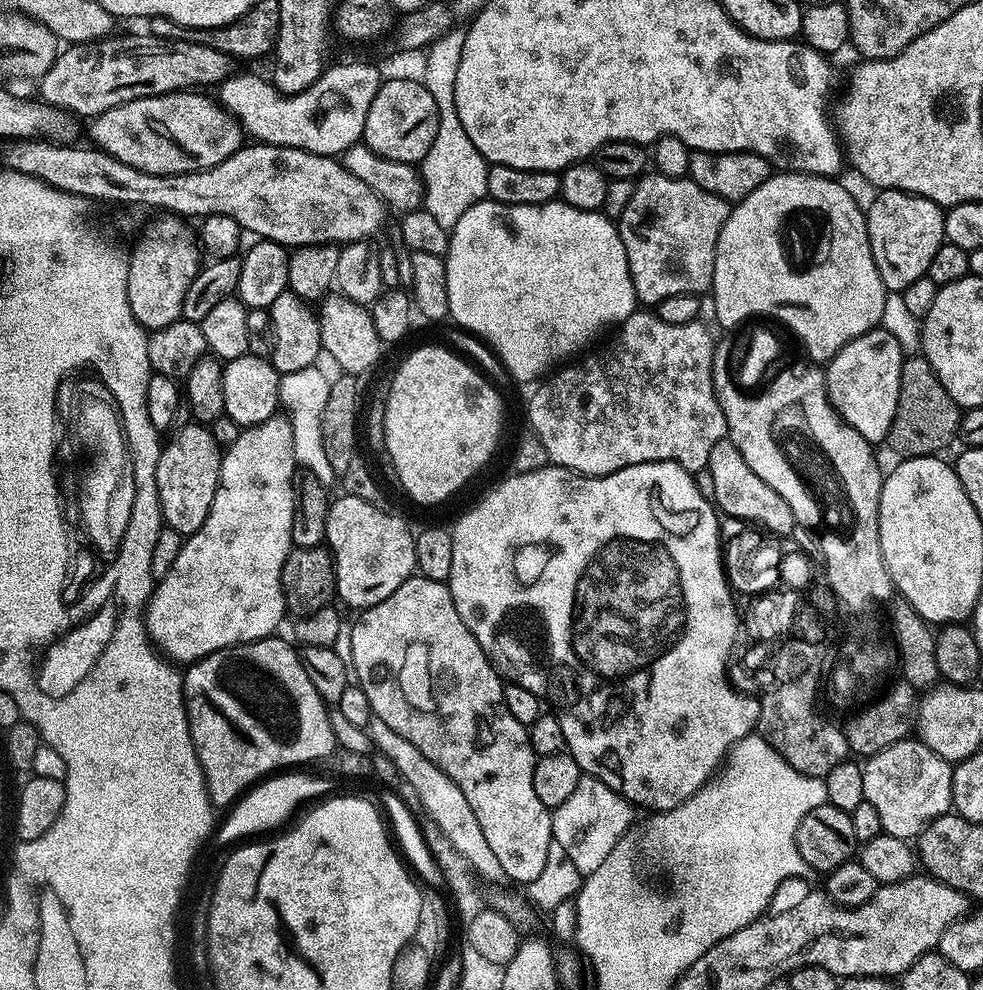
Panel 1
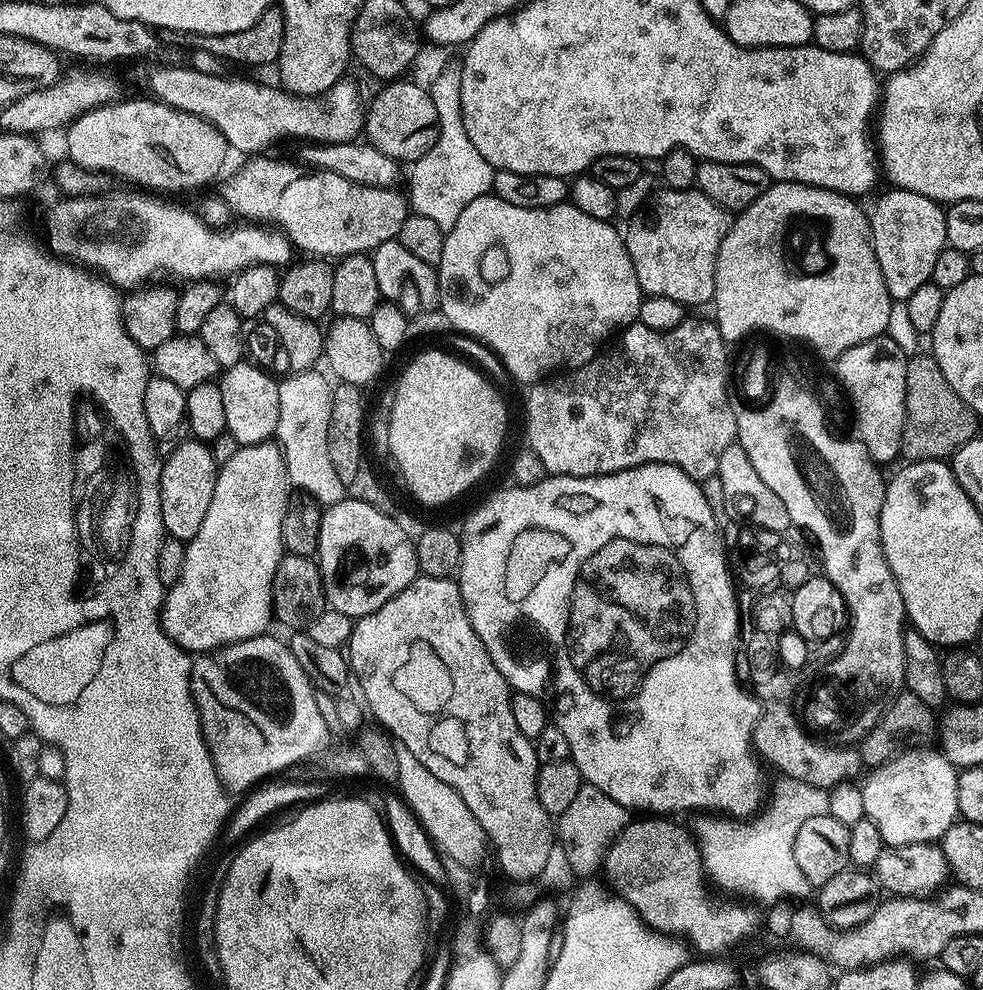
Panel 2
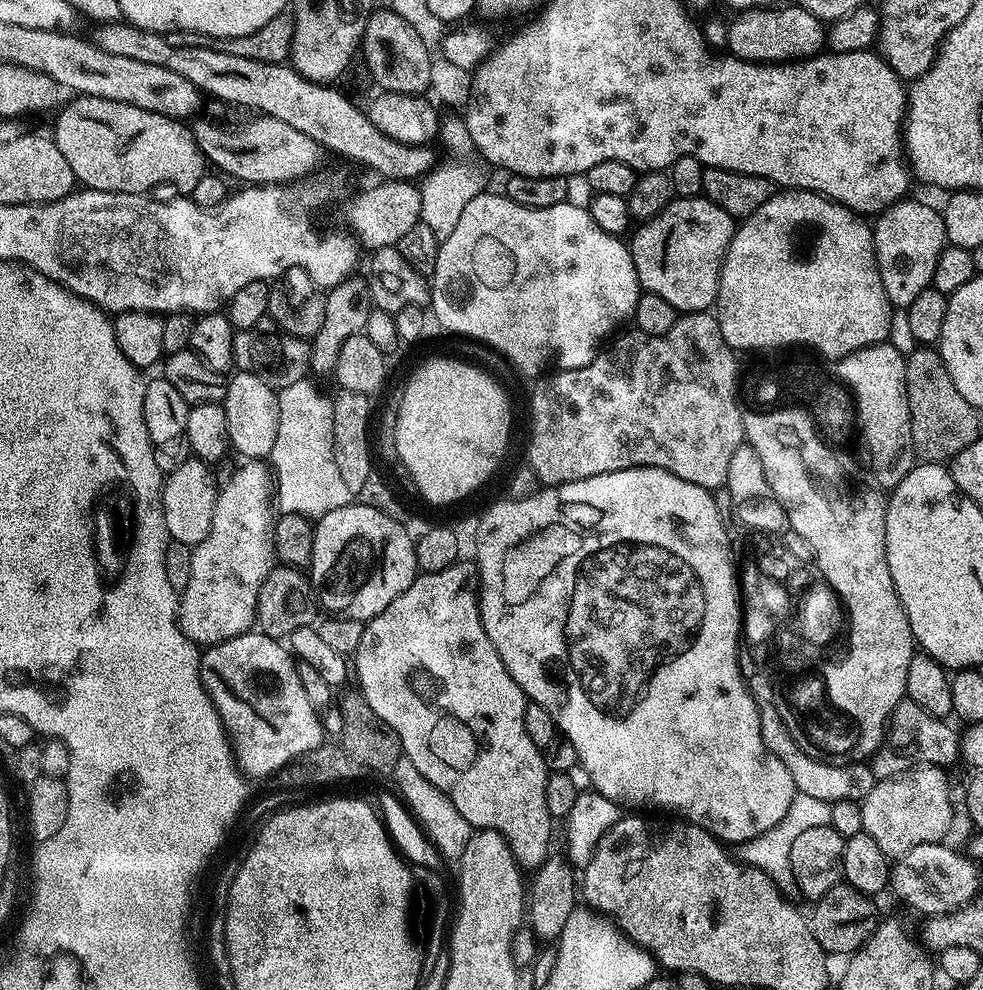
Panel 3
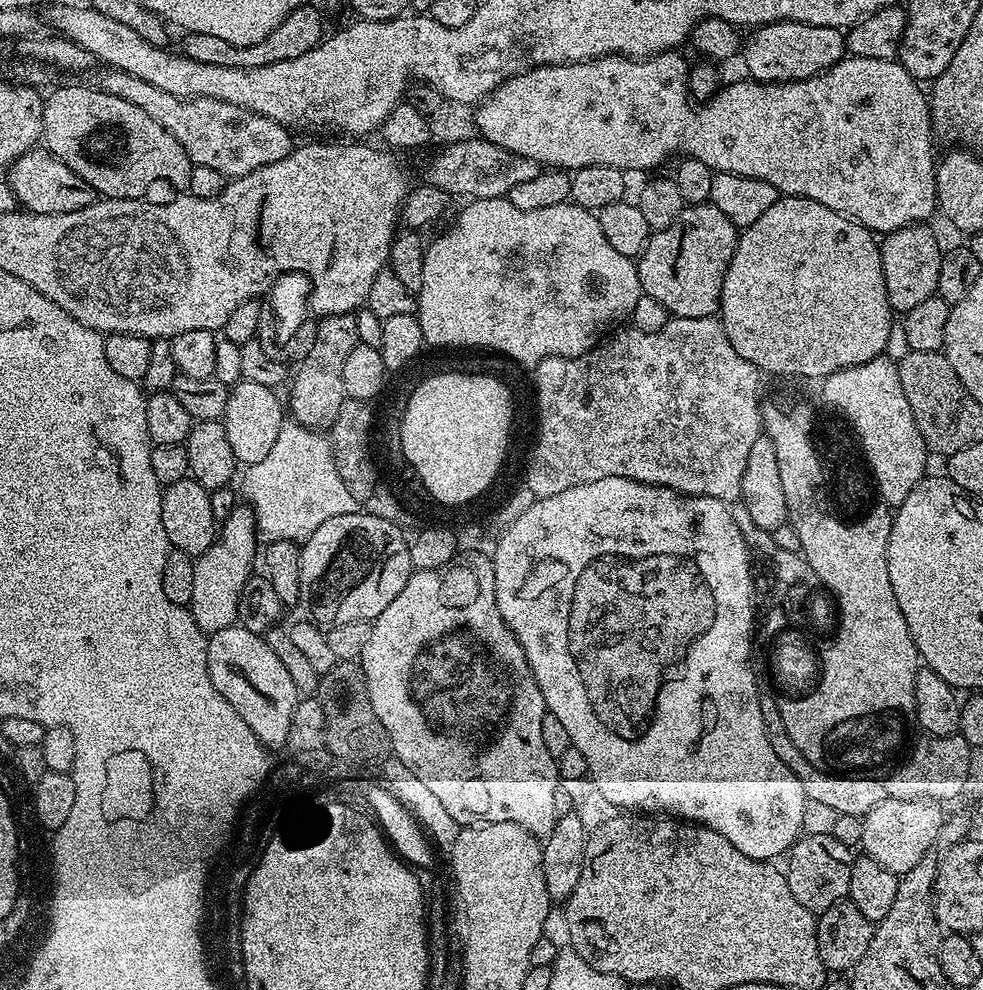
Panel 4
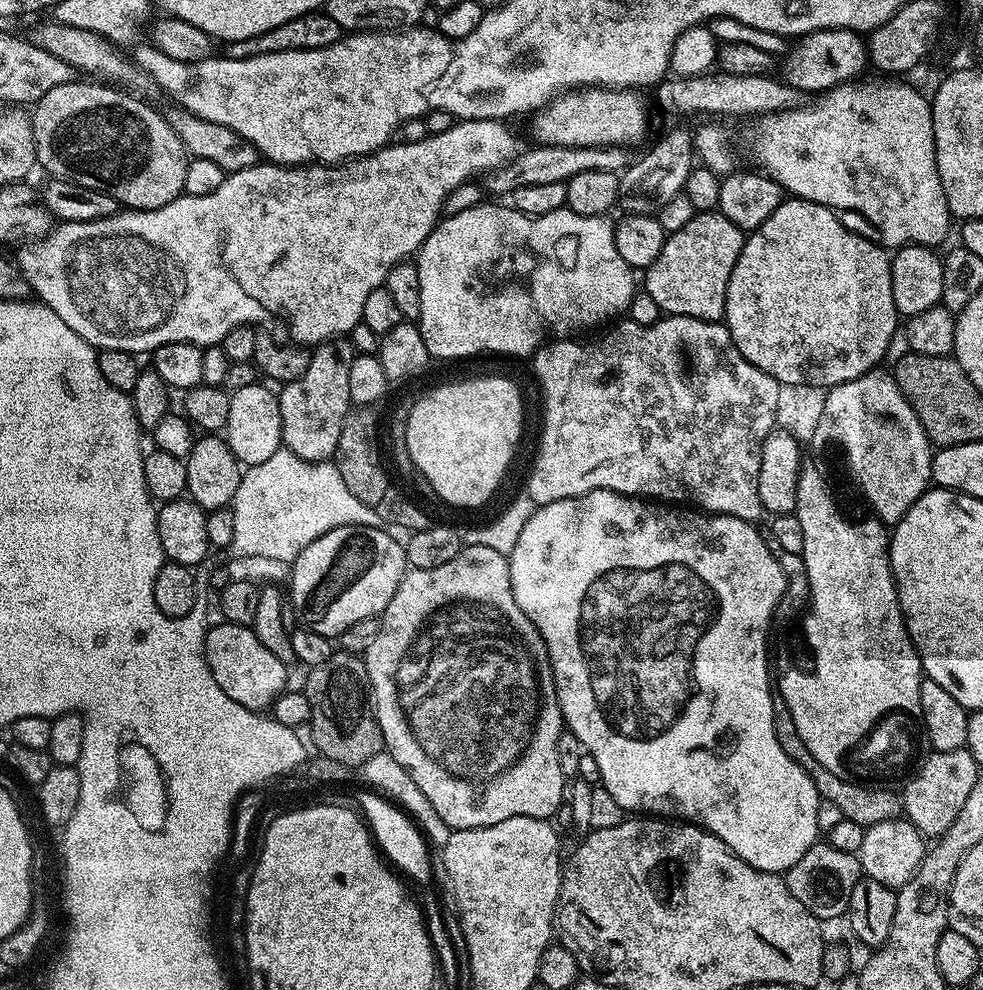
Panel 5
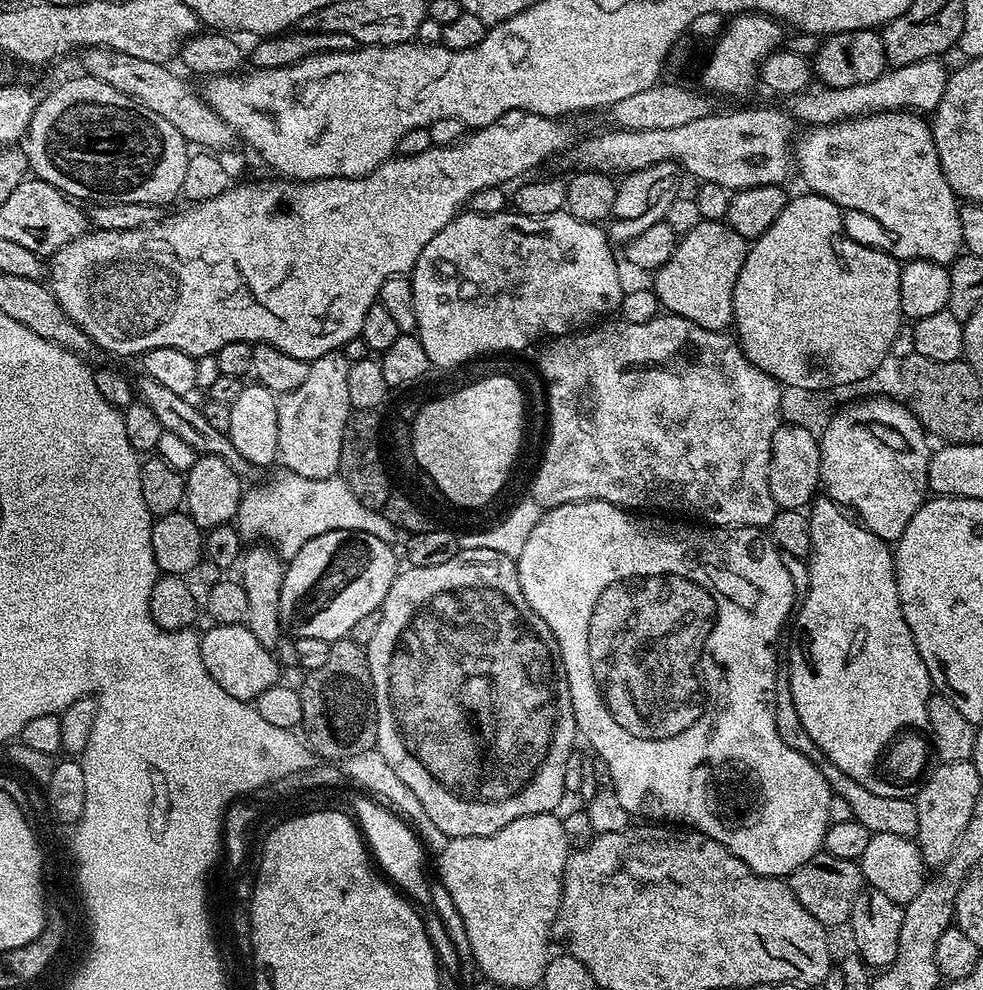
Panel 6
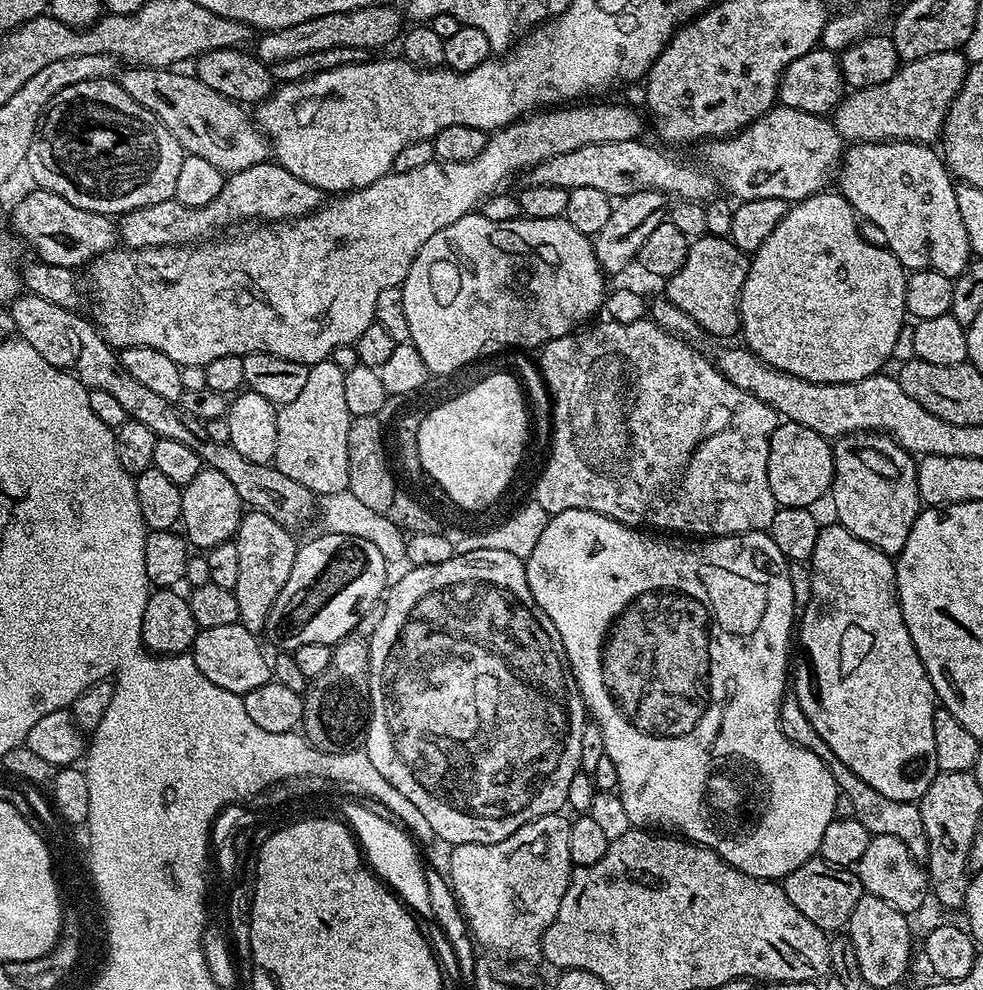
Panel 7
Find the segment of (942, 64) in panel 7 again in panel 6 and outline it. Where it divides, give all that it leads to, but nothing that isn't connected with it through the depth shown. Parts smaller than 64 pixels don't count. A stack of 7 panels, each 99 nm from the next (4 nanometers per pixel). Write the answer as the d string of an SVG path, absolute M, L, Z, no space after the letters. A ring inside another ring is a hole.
M933 58L914 62L910 66L901 68L889 67L874 82L862 82L862 86L846 86L845 88L817 87L815 90L799 92L787 97L786 111L793 121L804 123L804 126L815 126L817 124L836 124L839 120L852 120L856 116L869 116L875 112L903 112L905 110L917 114L935 113L938 102L942 102L942 94L946 94L946 82L948 81L949 69L940 65L939 59Z

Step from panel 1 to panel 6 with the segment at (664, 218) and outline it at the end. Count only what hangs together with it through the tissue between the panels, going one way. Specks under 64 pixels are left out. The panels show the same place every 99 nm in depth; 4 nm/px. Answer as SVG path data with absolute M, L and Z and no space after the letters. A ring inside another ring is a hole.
M701 220L694 230L683 233L677 239L674 254L670 254L670 262L657 268L654 273L654 291L660 299L661 309L673 316L681 316L706 330L722 332L733 327L734 321L734 286L738 282L738 274L746 262L749 241L742 238L742 234L734 234L734 230L724 220Z

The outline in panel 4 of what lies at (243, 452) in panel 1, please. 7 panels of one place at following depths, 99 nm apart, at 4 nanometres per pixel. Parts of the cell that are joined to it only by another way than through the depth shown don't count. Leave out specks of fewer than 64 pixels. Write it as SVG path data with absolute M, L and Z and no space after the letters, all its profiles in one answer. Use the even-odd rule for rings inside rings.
M237 506L232 513L223 520L218 528L218 542L210 545L201 556L195 557L196 565L194 566L194 598L190 605L190 611L194 622L205 634L211 634L218 630L226 630L237 623L239 614L240 596L243 594L243 588L254 575L252 563L257 563L258 548L256 552L256 540L258 533L256 531L256 519L247 507Z

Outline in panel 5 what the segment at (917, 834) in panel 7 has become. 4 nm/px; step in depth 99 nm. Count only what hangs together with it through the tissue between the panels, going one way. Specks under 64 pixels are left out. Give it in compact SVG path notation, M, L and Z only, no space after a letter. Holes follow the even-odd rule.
M773 699L772 705L776 719L776 733L782 750L786 750L786 754L790 754L790 758L794 762L798 762L798 766L802 766L802 770L806 770L806 774L810 774L821 800L834 802L834 806L838 806L838 810L842 810L845 820L858 822L865 829L878 822L897 819L901 815L902 800L897 793L895 796L888 788L872 788L876 786L865 786L863 783L853 782L838 774L830 774L830 770L823 768L814 758L814 754L810 754L810 750L806 750L802 738L798 738L798 734L794 730L794 722L790 718L790 710L783 699Z

